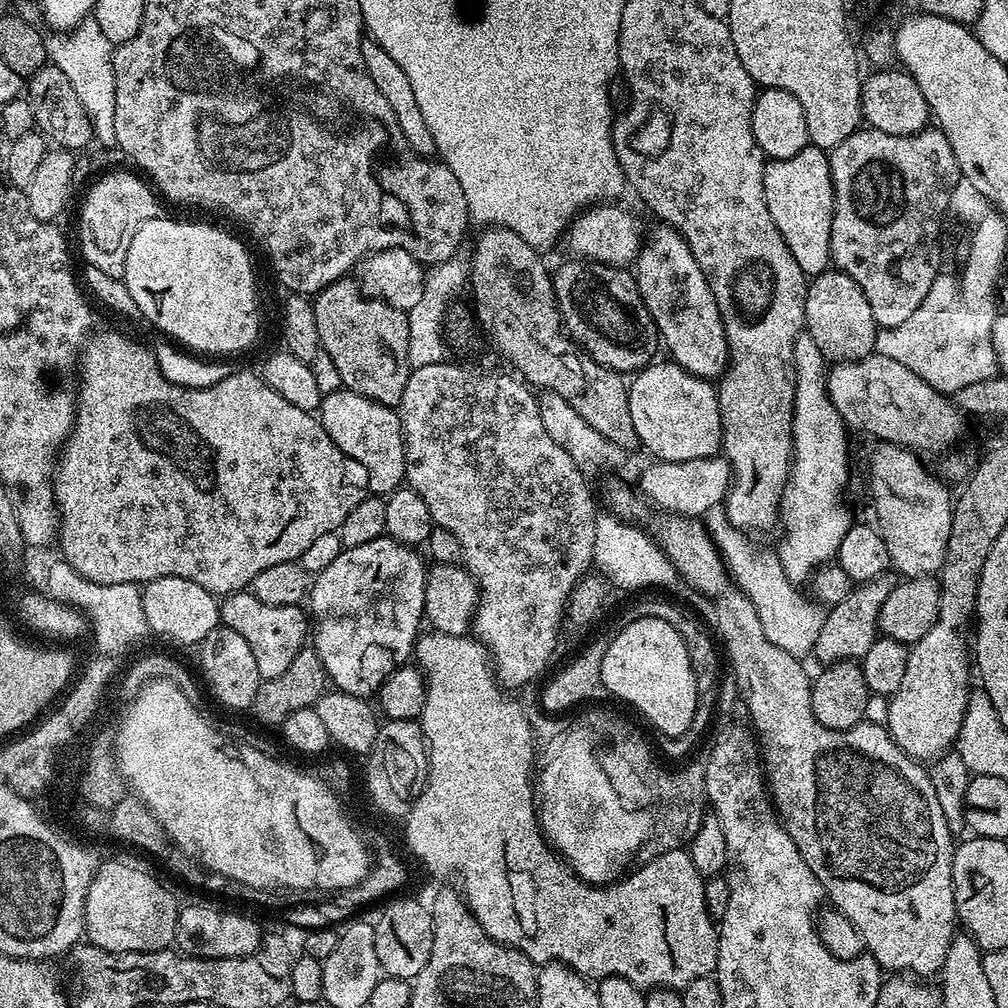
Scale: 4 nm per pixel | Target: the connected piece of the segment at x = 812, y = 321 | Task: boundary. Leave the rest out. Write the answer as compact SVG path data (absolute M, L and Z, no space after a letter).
M829 268L813 277L809 283L804 307L805 331L822 351L825 361L840 363L858 361L875 351L879 329L874 322L870 304L861 287L849 275L837 268Z

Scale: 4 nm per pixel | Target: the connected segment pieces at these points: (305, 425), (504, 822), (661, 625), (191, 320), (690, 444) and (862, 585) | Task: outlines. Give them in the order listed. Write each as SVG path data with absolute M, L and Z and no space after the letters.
M100 332L89 335L78 361L78 399L76 401L76 422L72 433L58 452L58 463L54 468L52 493L56 496L58 513L59 555L64 557L82 578L103 584L134 584L143 586L158 578L186 578L195 582L211 596L223 598L233 592L245 591L262 570L278 566L278 562L300 560L314 540L322 534L340 529L346 514L358 506L370 494L368 475L362 462L354 462L326 434L319 419L306 410L298 410L282 394L274 394L266 386L263 375L239 370L228 378L205 388L187 388L175 385L163 376L151 347L143 348L136 340L120 332Z
M428 630L416 641L414 660L424 673L424 681L428 684L424 714L418 721L424 732L424 742L428 745L428 780L420 791L420 797L407 813L406 836L409 848L424 863L425 870L432 876L457 876L460 879L459 887L462 889L464 901L482 926L482 930L486 930L486 934L499 944L517 948L537 966L553 962L564 964L592 982L599 982L607 976L621 976L634 982L634 986L642 990L683 990L686 986L690 986L690 982L694 982L694 978L712 976L718 962L720 934L711 914L706 910L705 893L702 894L702 902L686 902L688 896L686 888L678 888L678 884L654 884L654 896L650 896L648 900L648 890L620 890L619 882L603 886L588 884L568 867L544 839L538 819L538 804L534 799L534 768L532 772L534 745L528 740L528 735L534 731L534 725L528 721L528 716L520 709L518 701L504 700L506 692L496 678L487 648L468 634L451 636L445 632Z
M638 616L629 619L629 624L621 630L615 637L614 635L609 639L608 649L602 658L602 682L604 683L605 693L609 697L617 696L620 700L625 700L628 704L633 704L638 711L641 712L643 719L656 720L657 728L664 728L664 732L680 732L680 728L684 728L684 724L688 724L688 720L692 720L692 663L690 662L690 654L686 650L686 646L682 642L682 638L678 634L678 630L674 630L674 626L670 626L670 622L666 622L662 618Z
M167 218L146 222L130 242L123 282L130 290L130 298L138 302L141 317L185 349L200 354L240 352L250 347L260 332L260 300L256 297L252 260L242 241L212 224L187 224Z
M657 362L649 363L647 366L639 369L631 377L630 392L633 397L640 396L640 404L638 400L638 440L648 452L653 452L653 457L656 460L673 460L674 462L686 462L690 458L706 458L707 456L717 455L721 451L720 443L720 407L718 406L718 391L717 385L711 380L703 380L701 376L690 374L684 367L675 362L667 362L668 364L656 364Z
M891 571L883 572L880 576L857 583L850 590L850 594L842 598L842 602L831 605L825 611L828 613L825 614L824 621L819 621L818 640L814 651L814 656L821 660L819 662L821 665L837 664L839 660L859 661L866 654L866 650L870 650L870 646L876 641L878 635L878 614L882 610L882 602L886 602L890 590L894 590L897 583L897 577Z

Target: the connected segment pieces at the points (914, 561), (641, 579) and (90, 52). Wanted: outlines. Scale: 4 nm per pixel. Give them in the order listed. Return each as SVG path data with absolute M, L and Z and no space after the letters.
M883 442L875 446L868 460L868 488L876 511L874 524L886 542L891 567L904 578L939 573L952 525L954 496L948 493L949 485L940 481L913 449Z
M600 514L594 526L594 554L592 563L595 571L603 576L609 585L636 592L639 588L664 588L677 583L676 568L666 558L655 540L641 525L622 520L611 514Z
M87 18L81 21L72 31L61 31L59 34L52 34L46 40L48 46L48 59L51 63L58 66L58 70L62 70L62 74L66 74L66 78L70 78L70 83L74 85L74 91L78 94L82 106L86 109L86 114L92 123L92 135L100 144L104 146L115 145L114 138L114 66L112 65L112 53L114 45L110 42L110 38L106 38L106 34L102 34L102 29L98 27L95 18Z

